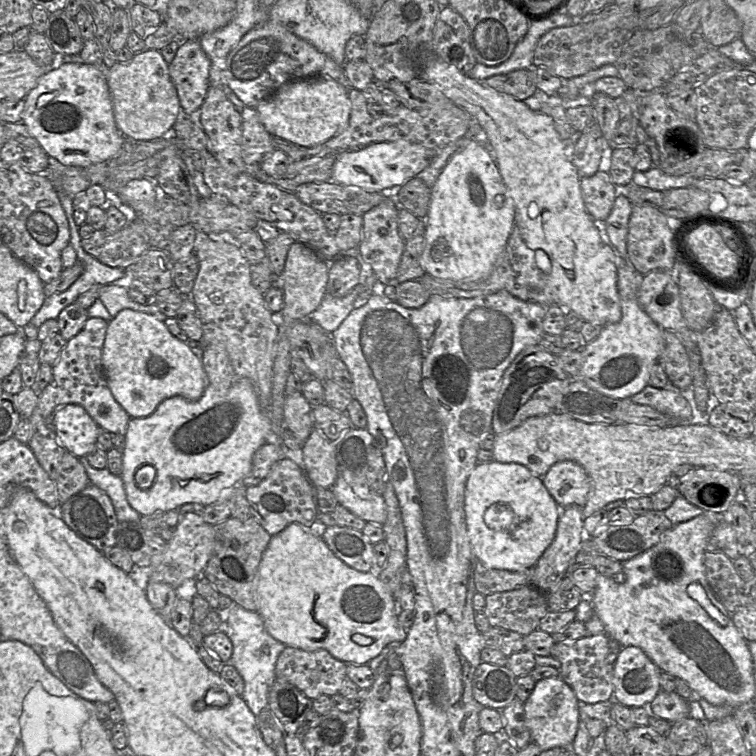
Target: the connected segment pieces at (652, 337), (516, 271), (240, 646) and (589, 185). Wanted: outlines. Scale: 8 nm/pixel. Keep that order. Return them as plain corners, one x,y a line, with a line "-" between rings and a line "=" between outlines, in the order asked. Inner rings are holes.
616,252
615,264
617,266
617,289
620,296
622,318
614,324
602,327
598,337
585,344
581,349
582,366
579,378
591,389
614,399
631,398
639,393
648,384
650,370
658,362
664,350
662,329
646,314
637,300
638,290
642,284
644,275
635,270
628,258
622,258
=
514,224
507,245
496,262
490,275
483,280
447,280
435,278
427,273
416,281
432,295
445,298
475,298
483,295
493,294
499,291
507,291
516,298
550,306
555,304
553,293
548,286
548,274
551,272
551,261
544,250
530,249
520,235
519,227
=
233,605
223,614
222,630
233,645
229,663
235,667
244,681
244,691
241,696
251,712
257,716
268,706
269,689
276,679
276,661
286,646
266,631
264,622
257,612
248,611
238,605
=
598,170
590,177
581,178
581,192
590,216
595,222
605,222
617,197
609,172

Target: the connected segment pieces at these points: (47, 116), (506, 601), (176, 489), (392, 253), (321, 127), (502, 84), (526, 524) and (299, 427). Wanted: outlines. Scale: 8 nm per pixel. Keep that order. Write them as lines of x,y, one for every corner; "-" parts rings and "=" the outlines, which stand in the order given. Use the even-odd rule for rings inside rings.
65,62
41,76
25,97
22,123
46,154
64,166
87,167
117,156
125,137
118,129
102,66
=
531,584
485,596
484,615
491,627
529,635
548,611
547,595
=
236,378
229,388
208,384
196,401
181,396
167,398
150,416
130,418
128,422
120,476
127,500
141,516
177,510
183,504
195,504
198,507
212,504
239,485
250,472
254,453
269,440
270,433
270,418
262,409
253,383
248,378
-
144,465
155,468
155,479
149,487
141,488
136,483
135,474
=
385,198
363,215
362,240
357,248
358,257
371,266
378,281
384,285
397,286
396,276
405,246
398,230
399,208
394,198
=
329,77
293,79
263,99
255,108
265,129
273,136
302,147
313,147
342,133
348,126
349,89
=
535,67
494,75
481,82
500,93
521,101
532,98
538,91
535,83
=
491,461
489,463
477,463
471,471
465,487
464,511
467,527
467,534
470,540
470,545
473,557
476,561
484,564
485,567
498,570
522,571
527,568
533,568
545,549
552,543
559,519
559,510
563,511
563,507
559,506
546,487
542,483
542,477
535,476
525,466
518,463
500,463
=
302,393
288,394
284,402
285,425
304,443
313,430
313,407

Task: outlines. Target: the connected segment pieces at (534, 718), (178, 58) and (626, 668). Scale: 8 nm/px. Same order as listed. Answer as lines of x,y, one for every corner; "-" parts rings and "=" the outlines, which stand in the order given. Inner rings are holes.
561,677
543,678
523,703
525,723
531,735
531,741
541,749
555,747
571,748
578,728
579,701
571,687
=
199,39
182,42
169,64
170,78
177,90
181,109
188,115
198,111
205,100
210,87
210,66
211,61
=
622,647
613,672
613,700
629,707
648,707
661,691
661,670
639,647

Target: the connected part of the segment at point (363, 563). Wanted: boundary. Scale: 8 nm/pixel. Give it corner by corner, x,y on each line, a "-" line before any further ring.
329,526
321,537
333,554
349,567
360,572
373,572
376,576
382,570
376,567
373,544
361,531

